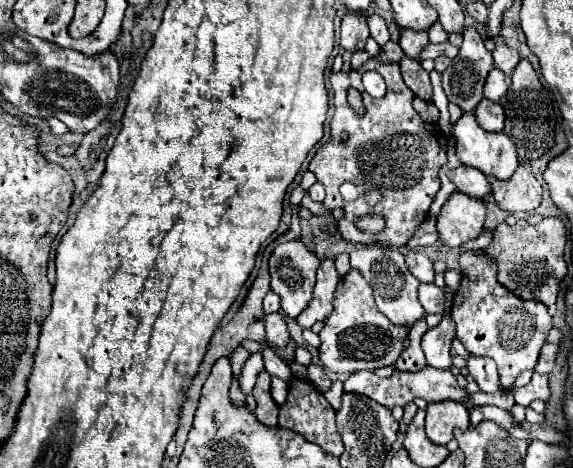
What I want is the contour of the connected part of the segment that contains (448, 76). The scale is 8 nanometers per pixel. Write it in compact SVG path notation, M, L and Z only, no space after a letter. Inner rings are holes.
M473 27L465 29L463 31L463 45L461 45L459 55L451 61L451 65L441 75L441 87L443 87L445 95L447 95L447 99L451 103L459 105L461 111L473 113L475 107L479 105L479 101L483 99L483 85L485 85L485 79L487 79L487 75L489 75L491 69L493 69L493 57L485 49L483 37Z

